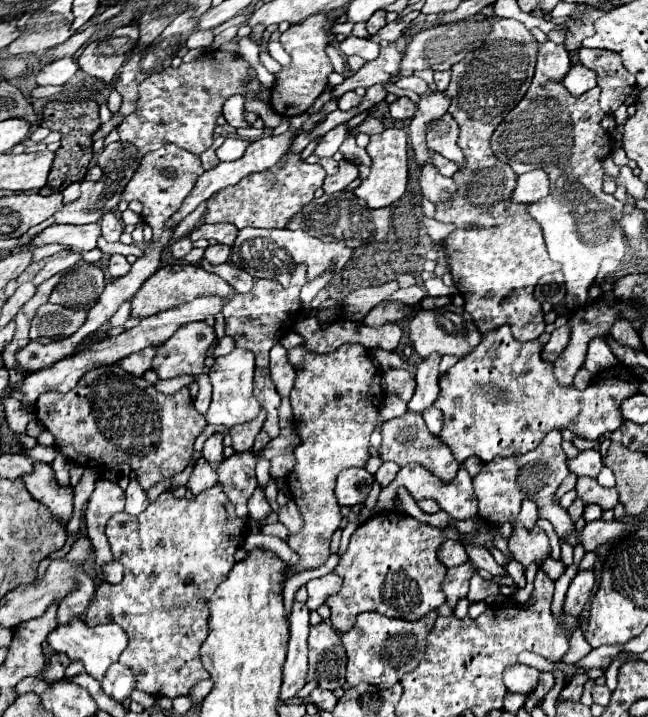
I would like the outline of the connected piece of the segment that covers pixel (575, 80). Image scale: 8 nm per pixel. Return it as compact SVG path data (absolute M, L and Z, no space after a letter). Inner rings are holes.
M574 65L566 77L562 79L562 85L568 89L568 93L572 97L580 97L582 93L586 93L588 89L596 87L596 75L590 69L584 69L582 65Z

